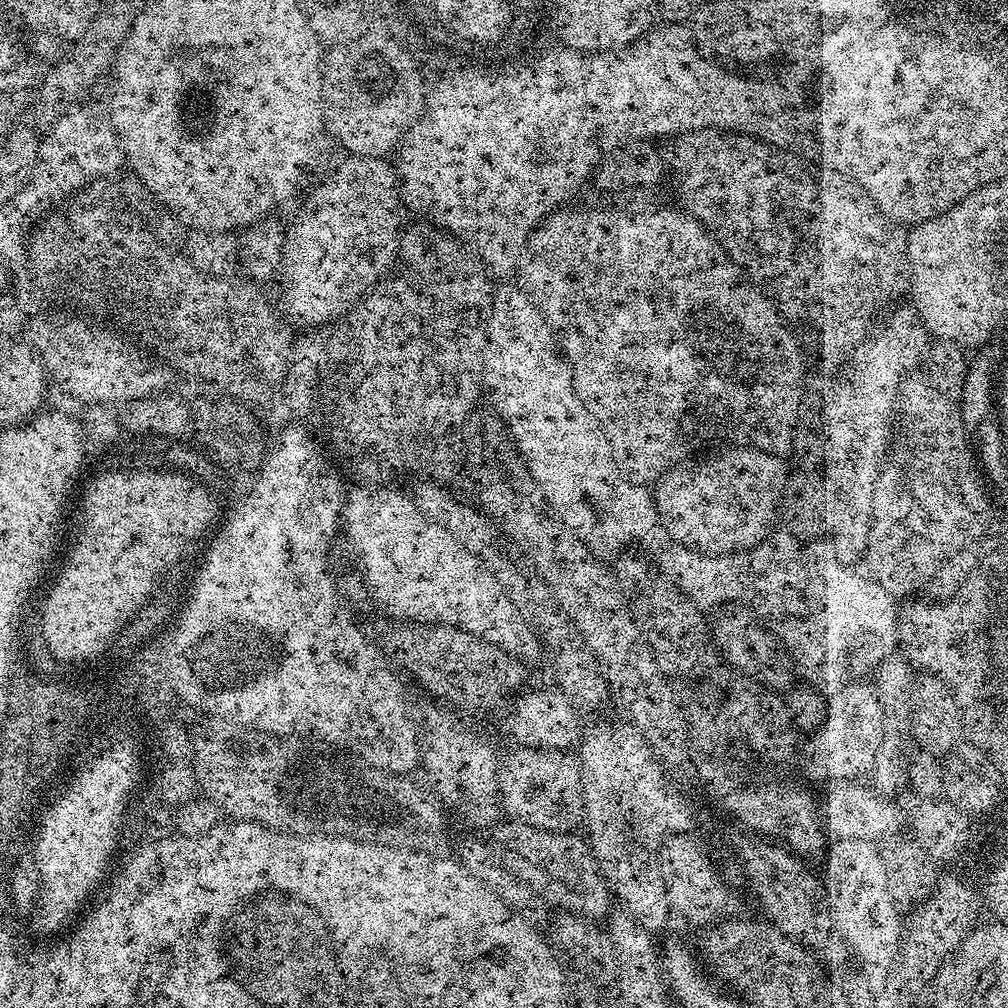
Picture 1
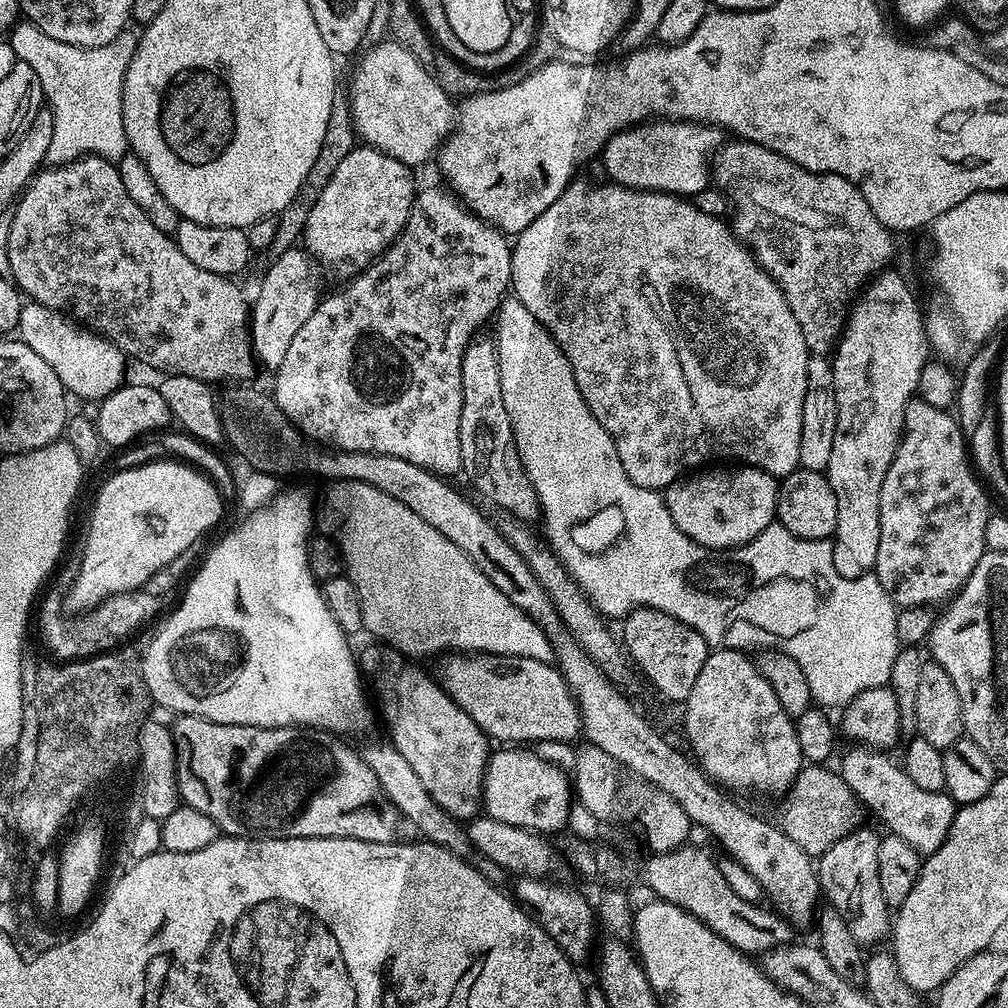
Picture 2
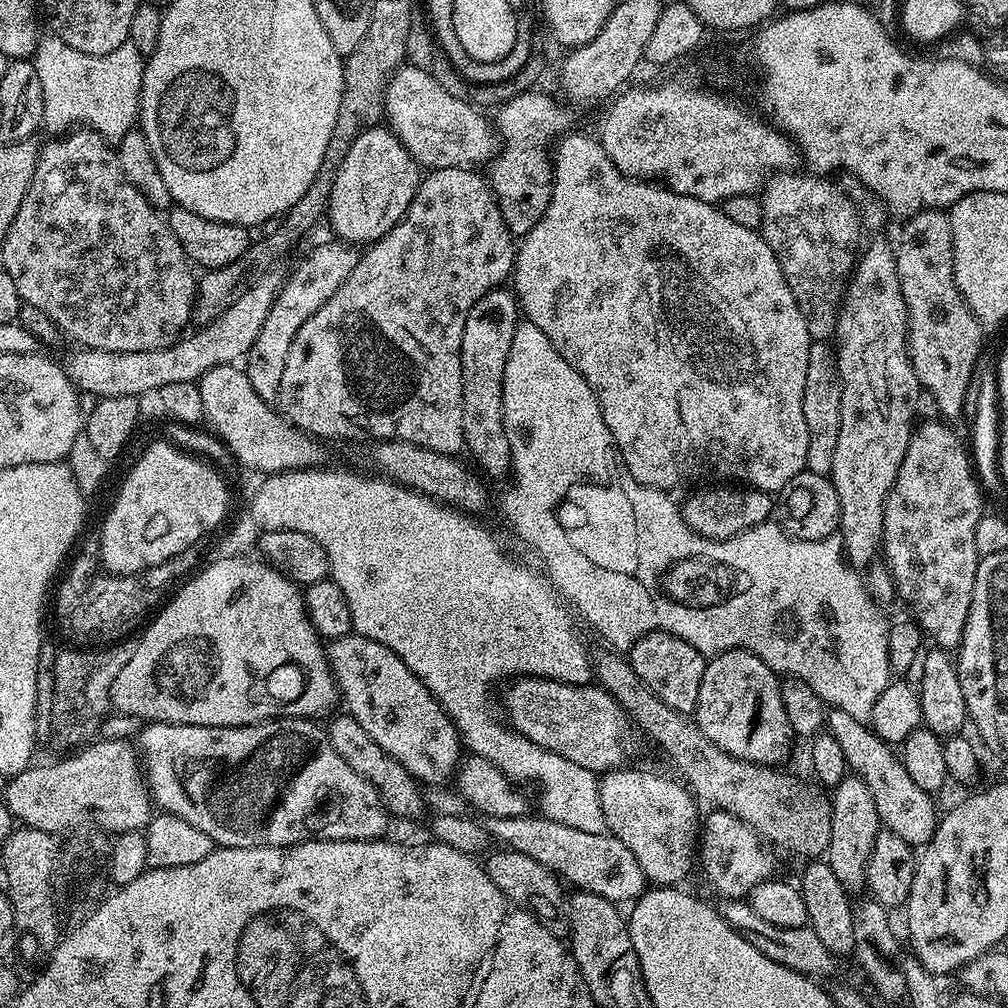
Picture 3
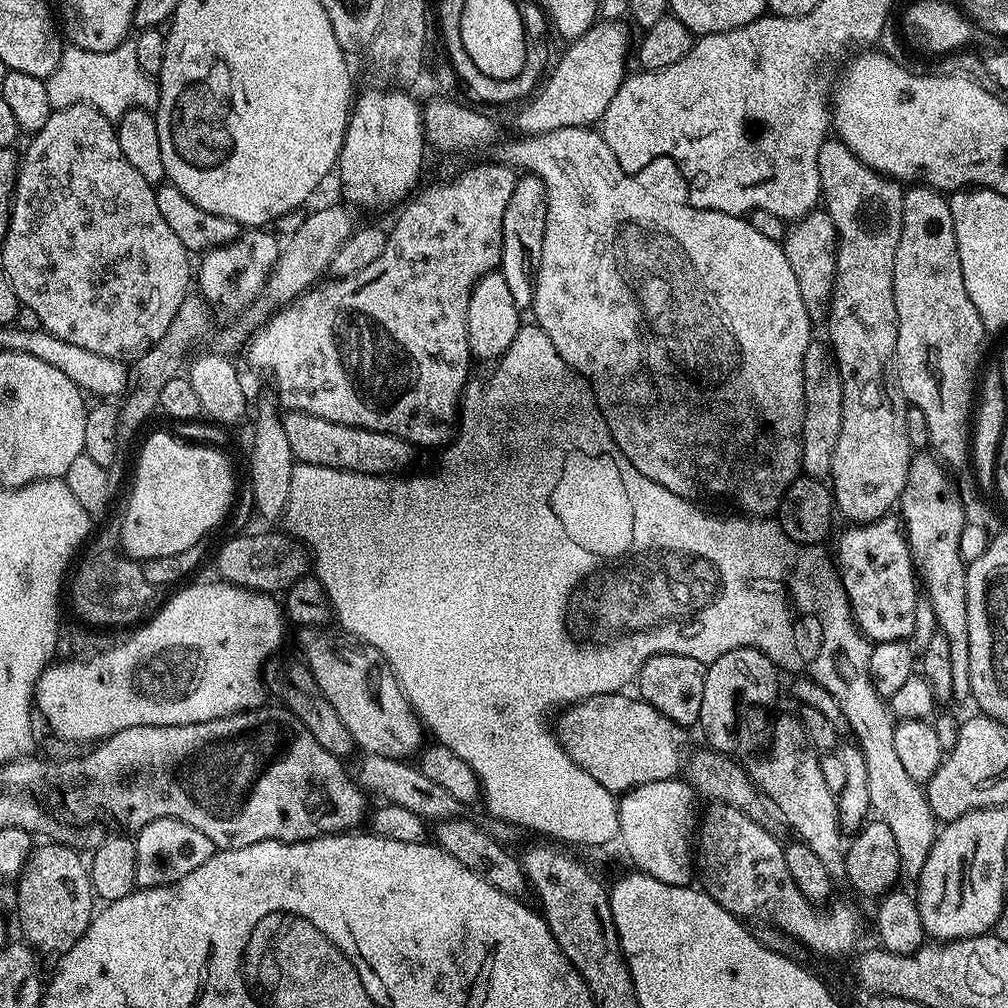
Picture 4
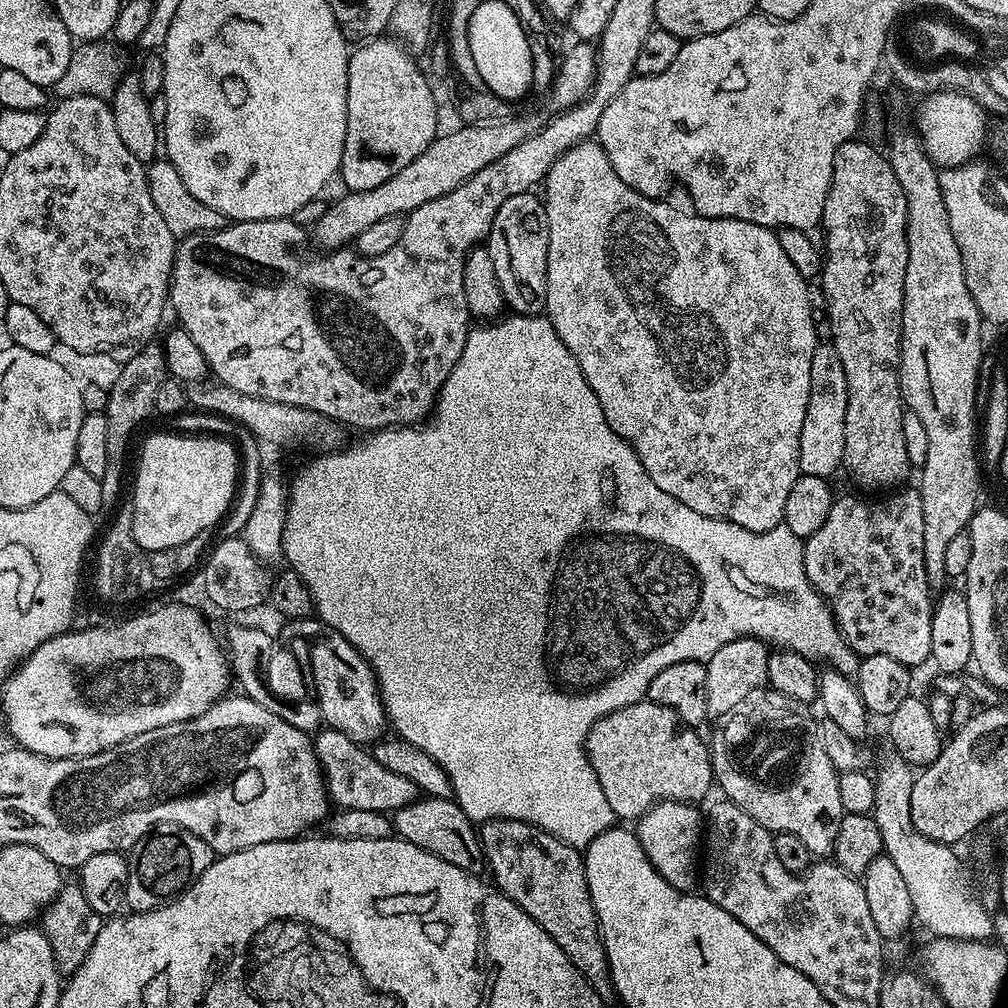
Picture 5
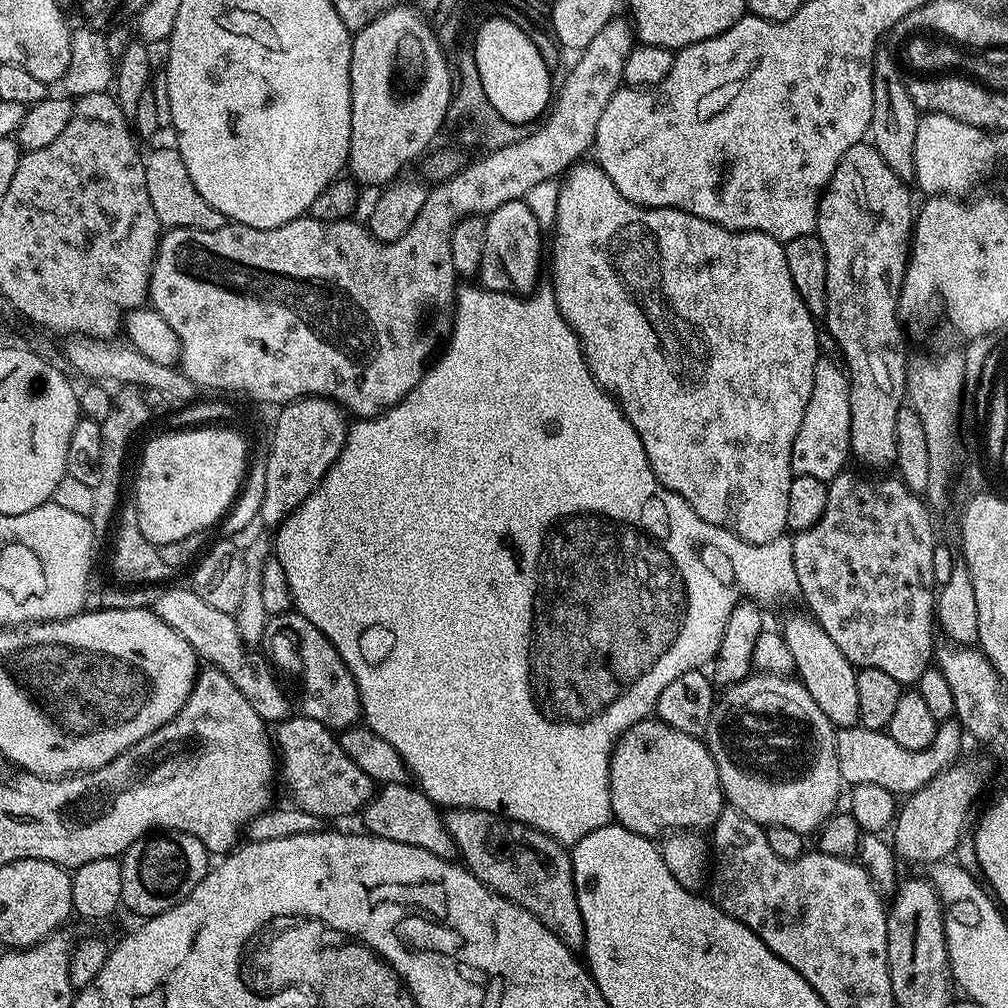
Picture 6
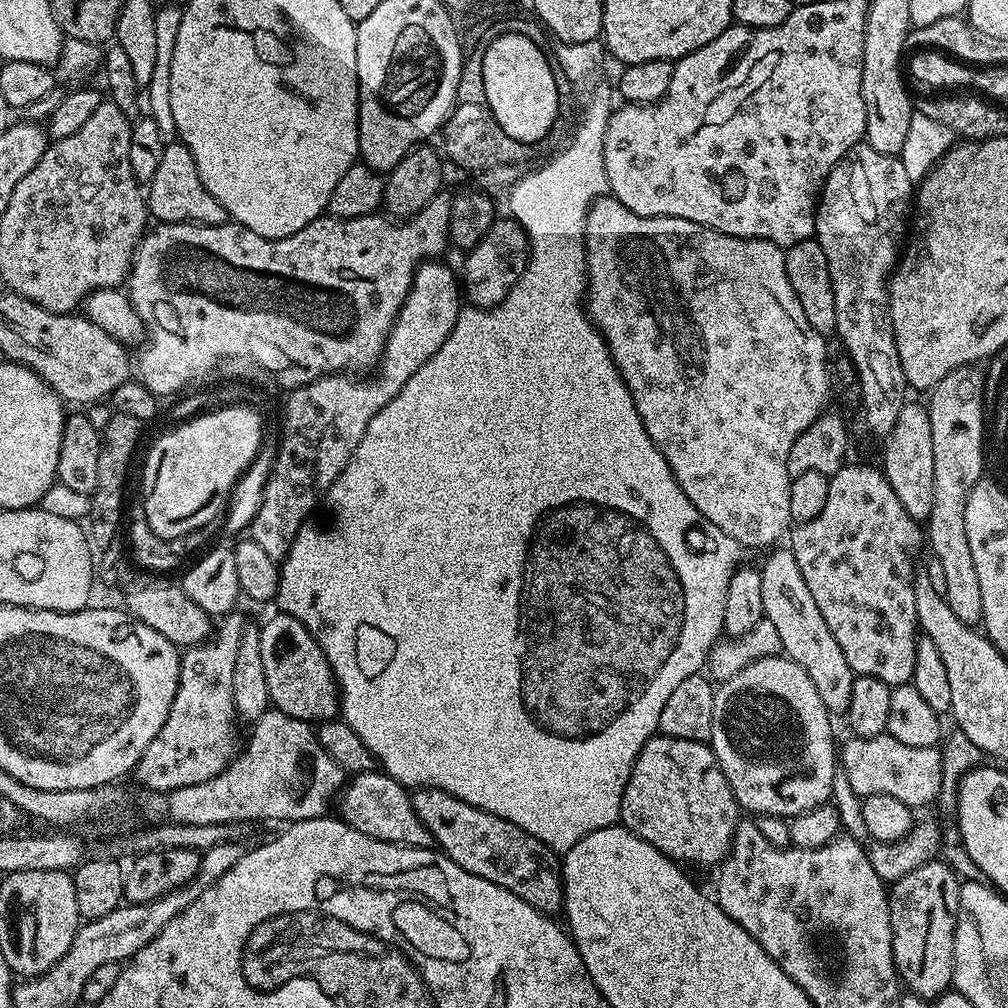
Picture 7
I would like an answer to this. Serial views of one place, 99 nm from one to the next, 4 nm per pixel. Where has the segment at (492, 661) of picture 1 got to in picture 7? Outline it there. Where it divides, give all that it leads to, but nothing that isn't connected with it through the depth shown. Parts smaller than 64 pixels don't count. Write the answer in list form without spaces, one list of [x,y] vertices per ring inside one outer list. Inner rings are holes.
[[[655,735],[642,746],[632,767],[626,790],[622,794],[619,823],[629,828],[638,838],[650,842],[662,855],[670,856],[677,862],[689,860],[692,864],[719,865],[728,855],[732,835],[742,819],[742,809],[736,803],[734,794],[722,774],[707,743],[686,738],[670,738]]]

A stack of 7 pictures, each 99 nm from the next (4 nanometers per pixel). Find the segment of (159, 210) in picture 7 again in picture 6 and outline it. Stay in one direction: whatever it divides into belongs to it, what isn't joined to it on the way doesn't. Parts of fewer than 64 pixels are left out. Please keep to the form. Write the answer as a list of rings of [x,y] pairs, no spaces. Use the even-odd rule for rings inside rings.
[[[175,146],[156,148],[149,156],[145,155],[143,161],[146,170],[146,191],[150,194],[151,204],[154,205],[154,214],[158,214],[158,222],[165,229],[218,230],[226,223],[223,214],[214,210],[214,206],[210,206],[210,202],[206,202],[206,198],[202,198],[202,194],[198,194],[194,182],[190,182],[190,173],[186,170],[186,162],[182,162],[182,154]]]

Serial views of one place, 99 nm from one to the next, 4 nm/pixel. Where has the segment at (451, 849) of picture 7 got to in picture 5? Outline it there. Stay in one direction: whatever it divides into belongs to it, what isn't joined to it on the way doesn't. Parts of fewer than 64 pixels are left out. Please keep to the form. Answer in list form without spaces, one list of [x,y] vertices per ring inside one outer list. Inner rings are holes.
[[[485,820],[479,825],[478,835],[495,887],[526,910],[526,914],[562,946],[566,958],[574,962],[592,989],[606,1002],[611,1001],[612,979],[600,937],[600,923],[596,920],[586,882],[581,849],[570,847],[546,830],[517,820]]]

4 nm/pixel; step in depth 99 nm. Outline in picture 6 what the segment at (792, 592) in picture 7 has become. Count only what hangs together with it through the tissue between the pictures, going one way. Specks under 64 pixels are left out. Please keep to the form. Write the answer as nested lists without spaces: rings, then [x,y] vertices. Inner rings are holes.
[[[811,615],[792,616],[782,625],[782,631],[786,638],[786,646],[790,646],[790,654],[796,663],[795,675],[801,684],[810,690],[810,698],[818,702],[818,710],[830,718],[834,726],[856,726],[860,724],[858,714],[858,678],[857,667],[851,664],[838,650],[830,634],[822,630],[822,626]]]

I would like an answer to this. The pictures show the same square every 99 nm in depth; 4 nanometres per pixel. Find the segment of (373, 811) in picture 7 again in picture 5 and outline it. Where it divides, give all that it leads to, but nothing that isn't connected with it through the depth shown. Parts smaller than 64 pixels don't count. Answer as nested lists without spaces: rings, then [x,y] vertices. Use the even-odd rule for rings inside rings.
[[[424,796],[406,806],[402,806],[397,812],[391,813],[391,818],[395,835],[399,839],[410,842],[414,846],[418,846],[422,850],[450,862],[450,866],[458,866],[467,872],[475,873],[479,864],[481,867],[484,860],[484,849],[480,846],[477,825],[461,810],[455,799],[443,800],[437,796]]]

